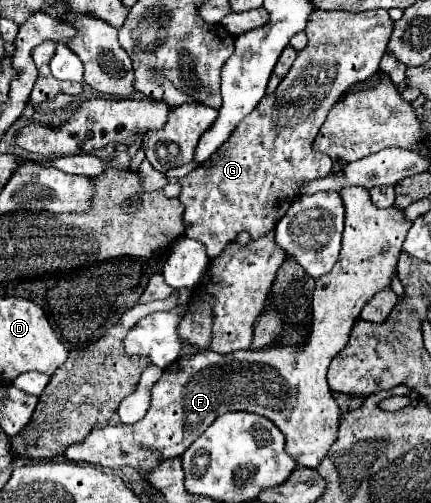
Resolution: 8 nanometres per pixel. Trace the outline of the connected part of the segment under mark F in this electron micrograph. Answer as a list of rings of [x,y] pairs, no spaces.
[[[353,186],[339,190],[343,202],[345,202],[345,230],[343,230],[343,248],[337,264],[331,272],[315,280],[315,292],[313,292],[313,320],[311,330],[301,344],[301,348],[293,346],[273,346],[267,350],[237,350],[229,354],[217,354],[217,352],[199,352],[187,360],[179,358],[169,368],[163,370],[163,376],[155,382],[151,388],[151,408],[147,414],[135,422],[135,424],[117,424],[117,426],[103,426],[89,432],[89,436],[67,448],[65,456],[73,464],[93,464],[101,468],[133,468],[139,472],[141,480],[147,478],[147,474],[161,462],[173,460],[181,456],[213,422],[217,416],[227,412],[253,412],[259,416],[269,418],[287,440],[287,452],[297,460],[297,464],[307,468],[317,468],[325,454],[329,452],[331,444],[337,438],[339,418],[341,410],[331,396],[329,384],[327,384],[327,370],[331,360],[345,348],[349,340],[349,332],[353,324],[357,322],[363,306],[381,290],[391,288],[391,278],[397,272],[397,260],[403,248],[405,234],[411,228],[411,222],[405,220],[403,210],[399,208],[387,208],[379,210],[369,196],[369,190]]]

